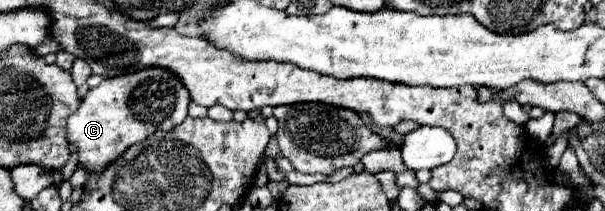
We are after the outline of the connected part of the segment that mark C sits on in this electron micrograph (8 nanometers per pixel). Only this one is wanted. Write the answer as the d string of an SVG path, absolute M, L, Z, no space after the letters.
M145 68L145 70L133 72L133 74L103 78L99 86L91 88L87 92L87 96L83 98L77 112L73 112L69 116L67 142L75 146L77 160L83 170L103 172L105 164L111 164L113 160L117 160L117 156L121 156L121 152L125 152L129 146L143 142L145 136L153 134L155 130L171 130L175 126L179 126L187 116L189 102L191 102L189 92L181 84L181 80L177 80L177 76L173 76L171 72L165 72L165 68Z

